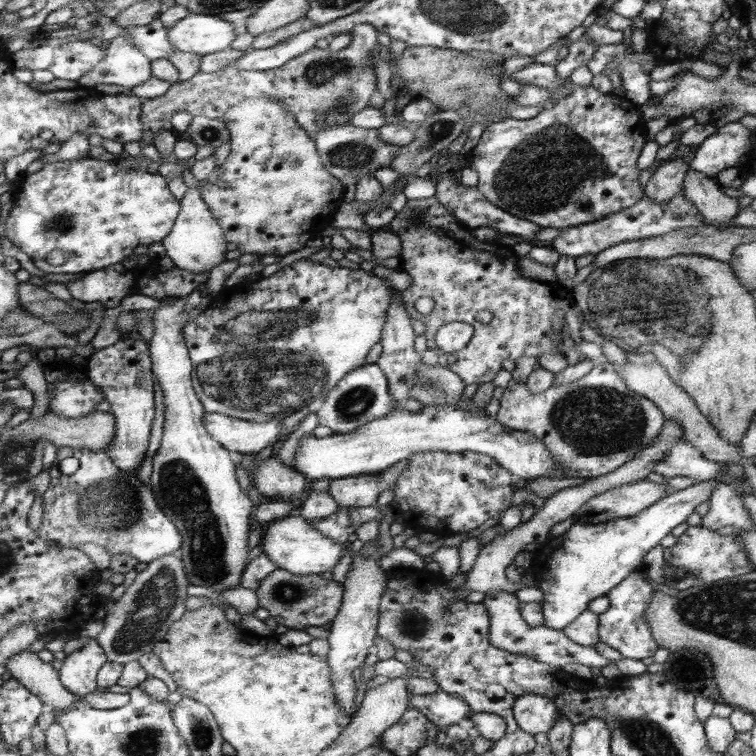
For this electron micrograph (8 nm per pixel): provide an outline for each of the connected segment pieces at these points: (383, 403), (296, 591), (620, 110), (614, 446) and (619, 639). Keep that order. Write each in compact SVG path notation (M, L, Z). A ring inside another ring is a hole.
M376 364L362 366L358 370L352 370L339 384L328 394L320 410L316 412L320 419L320 425L328 426L334 434L348 434L355 432L372 421L378 421L400 407L391 394L389 379L383 373L383 369Z
M277 569L260 582L255 591L259 606L270 612L270 616L289 629L303 630L307 627L322 627L332 623L338 615L344 597L343 587L321 575L294 575L288 570Z
M534 61L511 75L512 80L519 84L530 83L551 92L570 84L572 91L557 101L550 110L543 110L535 118L518 120L510 117L492 122L467 156L467 166L479 174L475 187L501 210L543 228L566 229L589 224L634 206L642 198L642 188L638 182L641 170L636 161L647 144L648 121L643 118L638 105L626 96L602 94L592 85L577 86L570 78L560 79L555 64L545 65Z
M599 361L586 376L570 384L552 384L540 394L532 394L526 382L512 379L499 401L500 408L495 417L498 422L514 430L535 434L552 452L557 462L555 470L538 477L578 477L587 480L614 472L646 449L666 424L666 418L656 403L631 391L616 368L605 361Z
M639 569L630 576L624 578L619 586L612 588L606 597L610 600L608 610L599 615L599 638L600 641L618 650L624 658L642 660L652 656L658 650L658 643L648 626L646 614L654 598L654 588L650 582L646 582L643 569Z

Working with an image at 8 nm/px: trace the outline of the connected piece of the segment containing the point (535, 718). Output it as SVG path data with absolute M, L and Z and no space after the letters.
M526 694L518 698L514 705L515 721L532 736L547 734L559 714L554 702L536 694Z

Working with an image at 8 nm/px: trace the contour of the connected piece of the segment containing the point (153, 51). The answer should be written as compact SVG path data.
M159 18L146 26L132 26L129 35L133 45L136 45L151 61L168 59L172 52L177 51L168 38L168 28Z

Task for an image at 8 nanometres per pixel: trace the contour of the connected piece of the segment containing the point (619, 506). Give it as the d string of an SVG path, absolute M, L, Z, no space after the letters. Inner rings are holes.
M644 479L632 484L623 484L593 496L572 517L576 523L602 524L615 518L636 516L666 496L666 492L666 480L663 483L656 483Z

